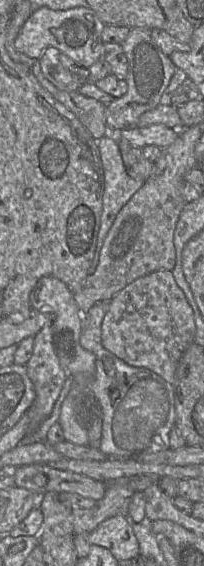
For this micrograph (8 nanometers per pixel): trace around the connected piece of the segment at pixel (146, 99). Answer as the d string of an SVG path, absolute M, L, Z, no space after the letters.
M132 28L120 44L128 60L127 92L106 105L105 123L107 132L118 133L123 129L135 127L139 117L154 108L167 88L176 67L170 58L163 54L151 38L150 29Z

